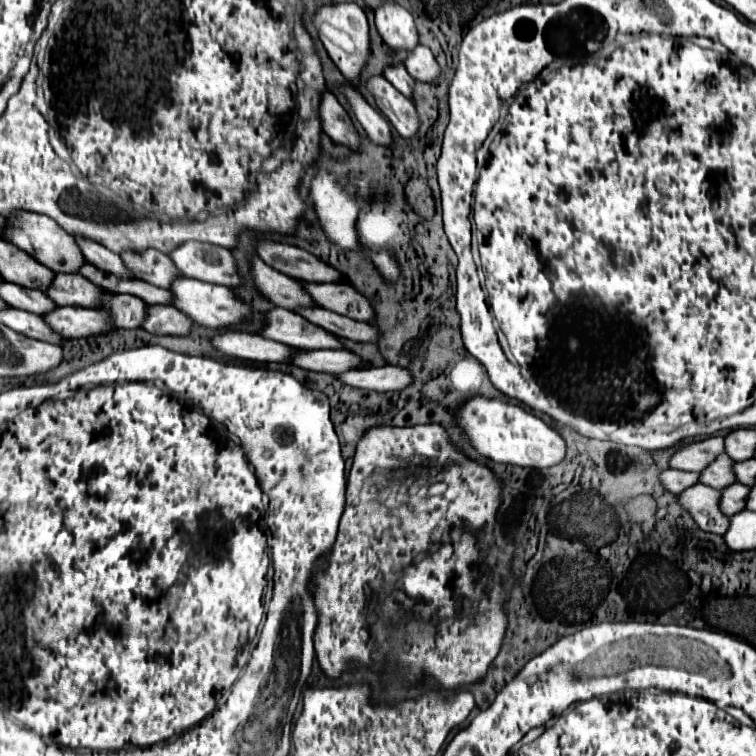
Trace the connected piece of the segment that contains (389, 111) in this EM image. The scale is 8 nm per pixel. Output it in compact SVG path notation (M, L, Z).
M384 76L370 78L368 90L374 94L378 108L384 112L384 116L390 120L390 124L402 138L416 136L420 120L412 100L402 96Z

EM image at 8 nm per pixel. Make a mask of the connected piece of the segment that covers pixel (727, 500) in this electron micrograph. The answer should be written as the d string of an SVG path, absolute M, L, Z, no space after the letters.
M740 482L728 486L722 490L722 500L720 500L720 508L726 516L734 516L736 512L746 508L746 498L748 498L750 486L744 486Z

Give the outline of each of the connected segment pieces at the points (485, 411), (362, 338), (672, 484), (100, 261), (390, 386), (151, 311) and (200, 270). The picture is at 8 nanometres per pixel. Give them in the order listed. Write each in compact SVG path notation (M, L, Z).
M474 396L456 410L456 416L460 428L468 434L476 452L494 462L506 462L506 464L530 466L530 468L550 468L566 458L564 438L554 428L550 428L544 420L540 420L538 416L526 412L516 404Z
M306 308L306 310L296 310L296 312L340 338L348 338L354 342L378 342L380 332L376 326L368 322L356 322L324 308Z
M668 468L662 472L660 476L662 484L666 490L674 492L674 494L680 494L684 492L684 488L690 488L692 484L698 484L700 482L700 472L684 472L684 470L674 470L674 468Z
M76 236L76 242L80 244L80 248L84 250L84 256L88 262L92 262L94 266L98 266L100 270L108 272L108 274L114 274L114 276L120 276L120 278L136 278L130 268L126 268L126 264L122 262L120 254L114 254L110 252L108 248L100 246L98 242L92 242L92 240L86 240L82 236Z
M390 364L382 368L350 370L338 378L354 388L364 388L374 392L400 392L408 388L408 384L412 384L412 374L406 368L396 368Z
M148 306L148 316L144 320L144 330L150 334L172 334L188 336L194 322L188 322L184 312L172 306Z
M190 240L176 248L170 258L188 278L198 278L212 284L224 284L238 288L242 278L238 276L236 260L232 252L218 244Z

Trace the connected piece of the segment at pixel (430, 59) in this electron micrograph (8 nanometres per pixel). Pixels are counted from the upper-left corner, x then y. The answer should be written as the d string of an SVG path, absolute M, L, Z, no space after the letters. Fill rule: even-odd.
M418 46L414 52L410 52L408 58L404 60L404 66L410 72L410 76L418 82L430 84L430 82L436 82L440 76L440 64L436 62L430 48L426 46Z

